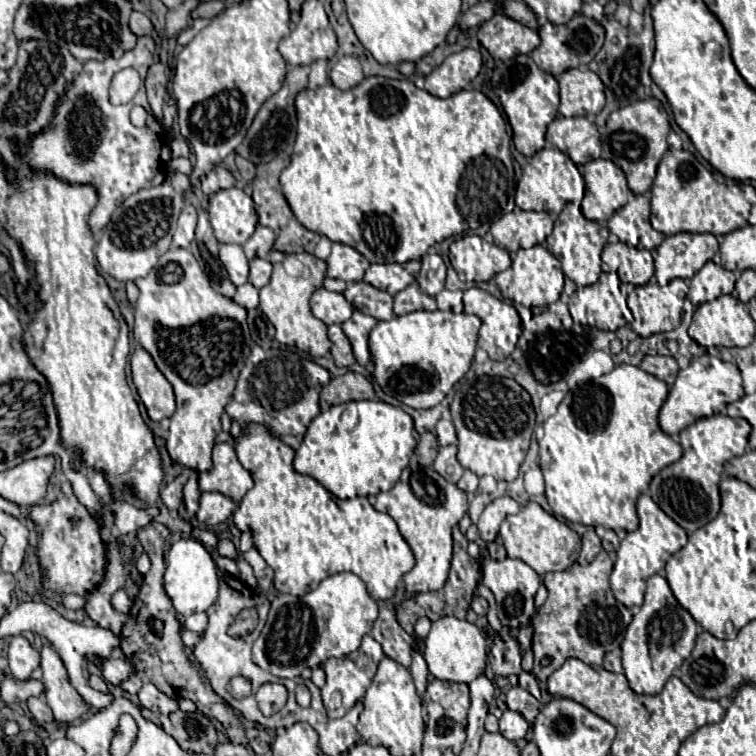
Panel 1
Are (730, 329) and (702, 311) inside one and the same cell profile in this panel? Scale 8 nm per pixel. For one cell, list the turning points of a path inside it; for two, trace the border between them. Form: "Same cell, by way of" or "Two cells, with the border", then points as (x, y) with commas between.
Same cell, by way of (714, 322)

